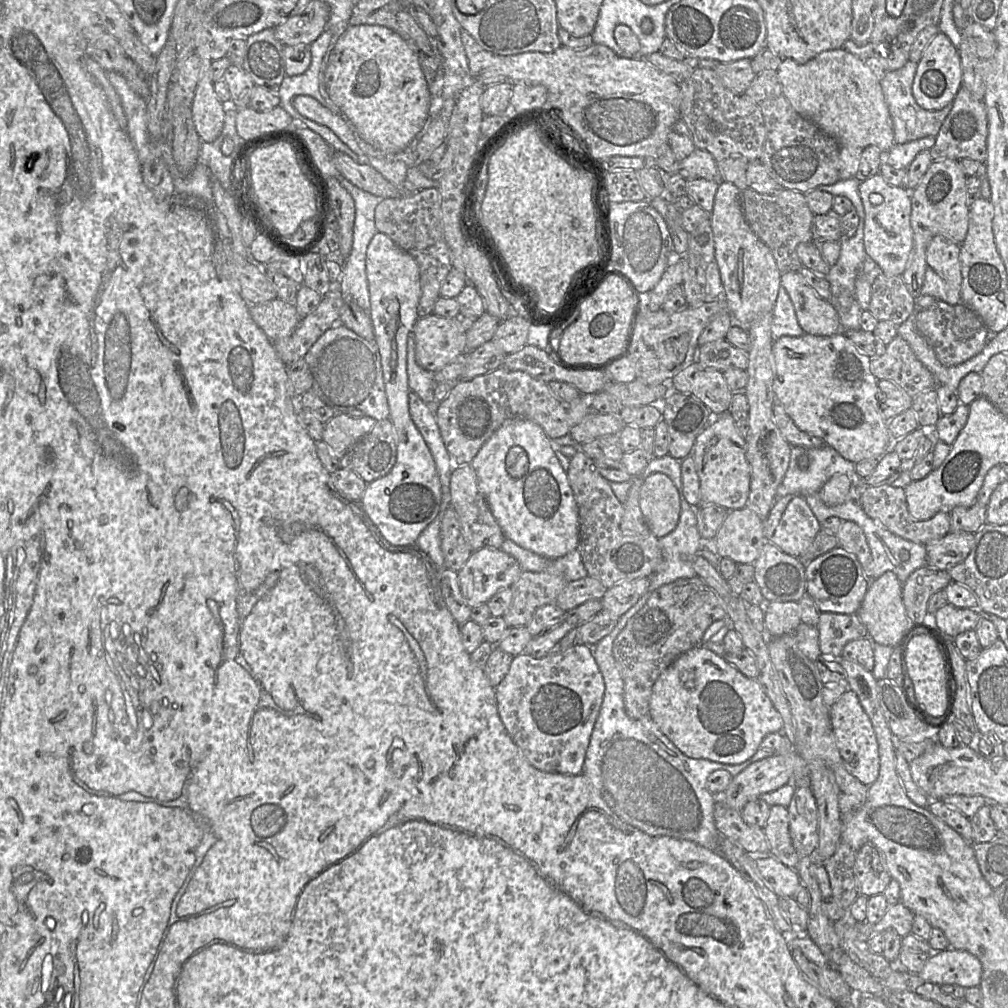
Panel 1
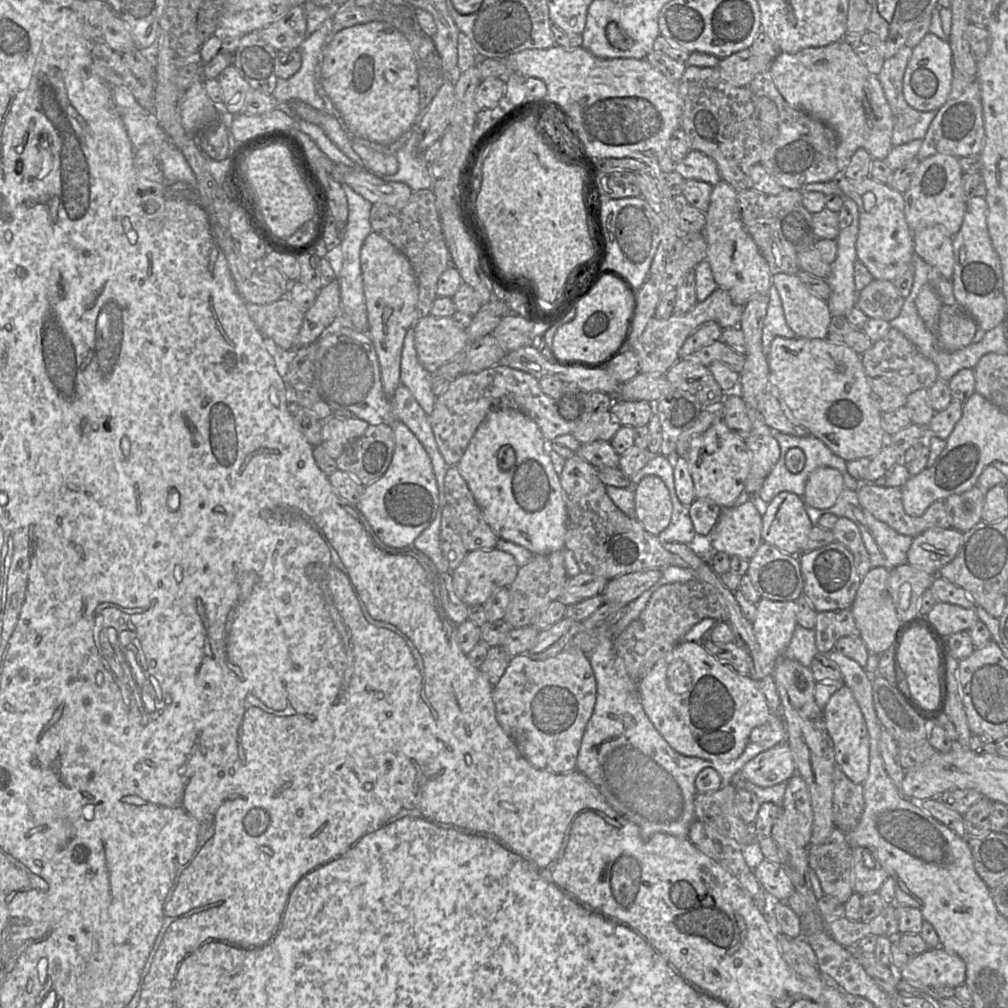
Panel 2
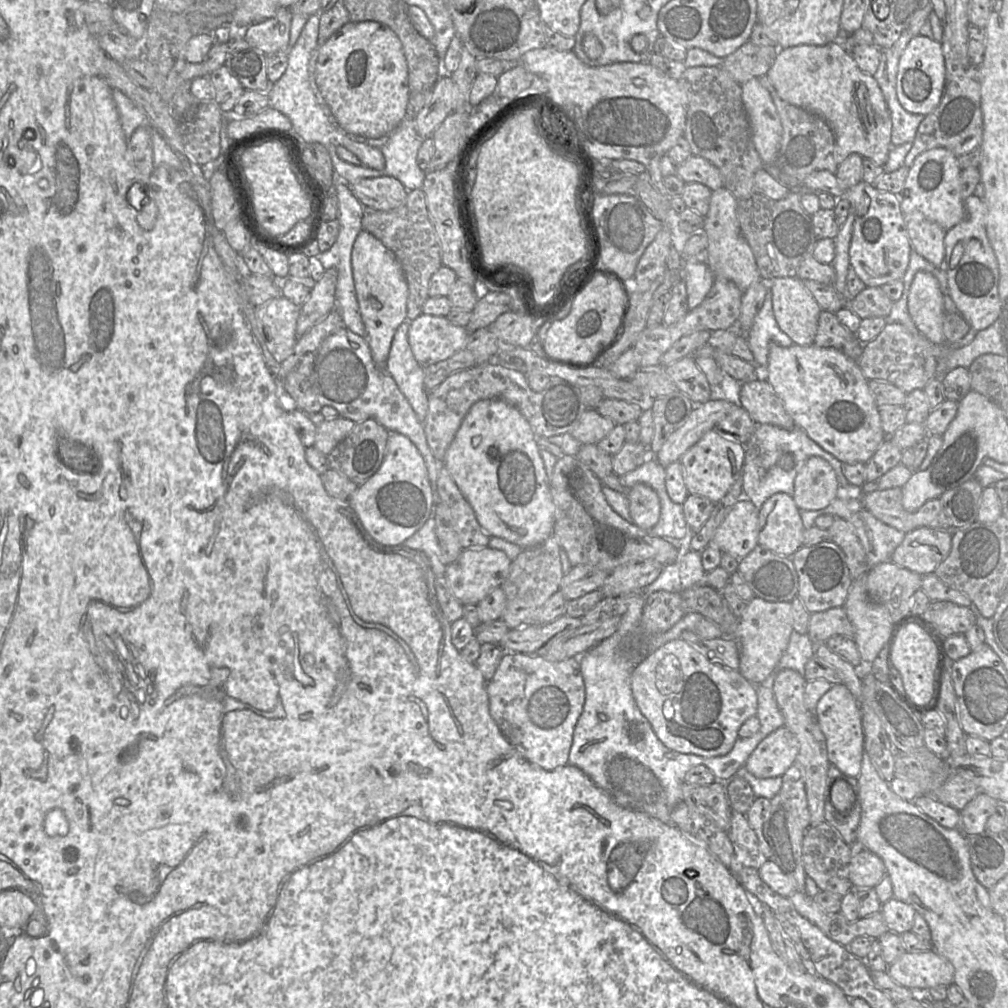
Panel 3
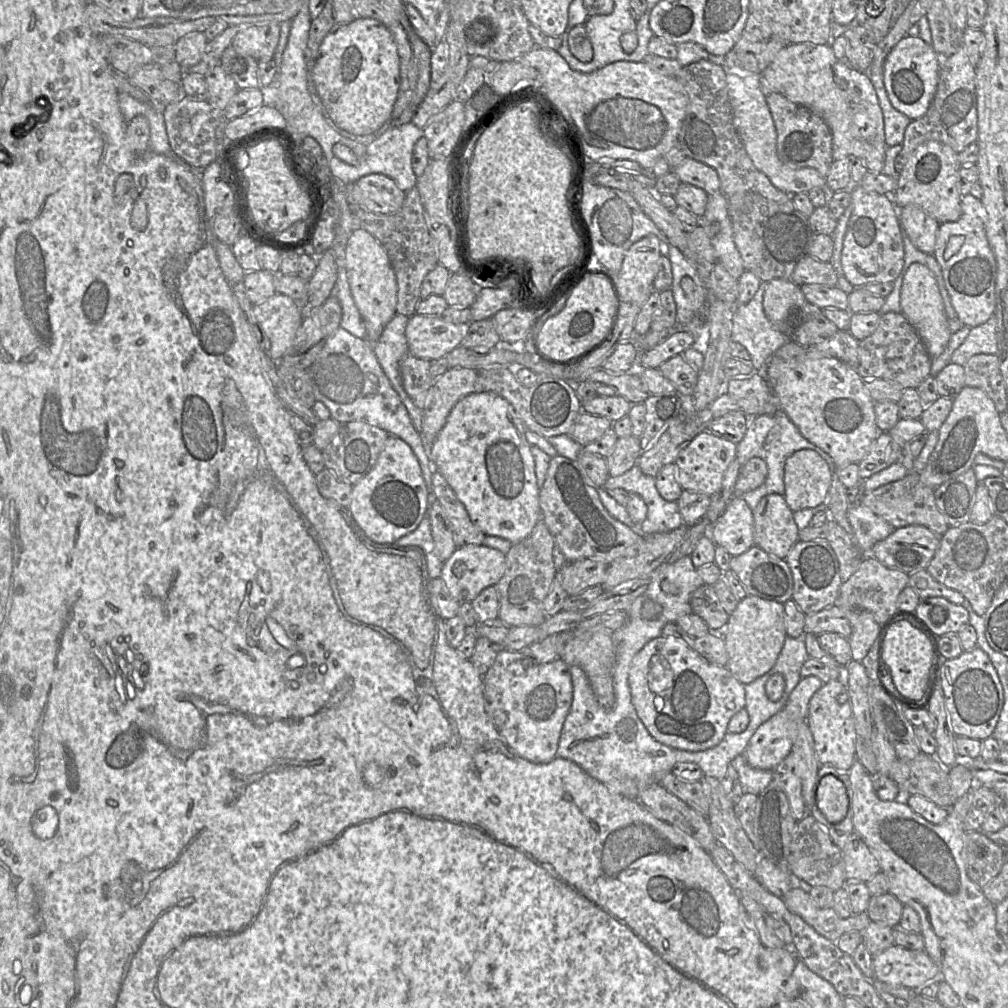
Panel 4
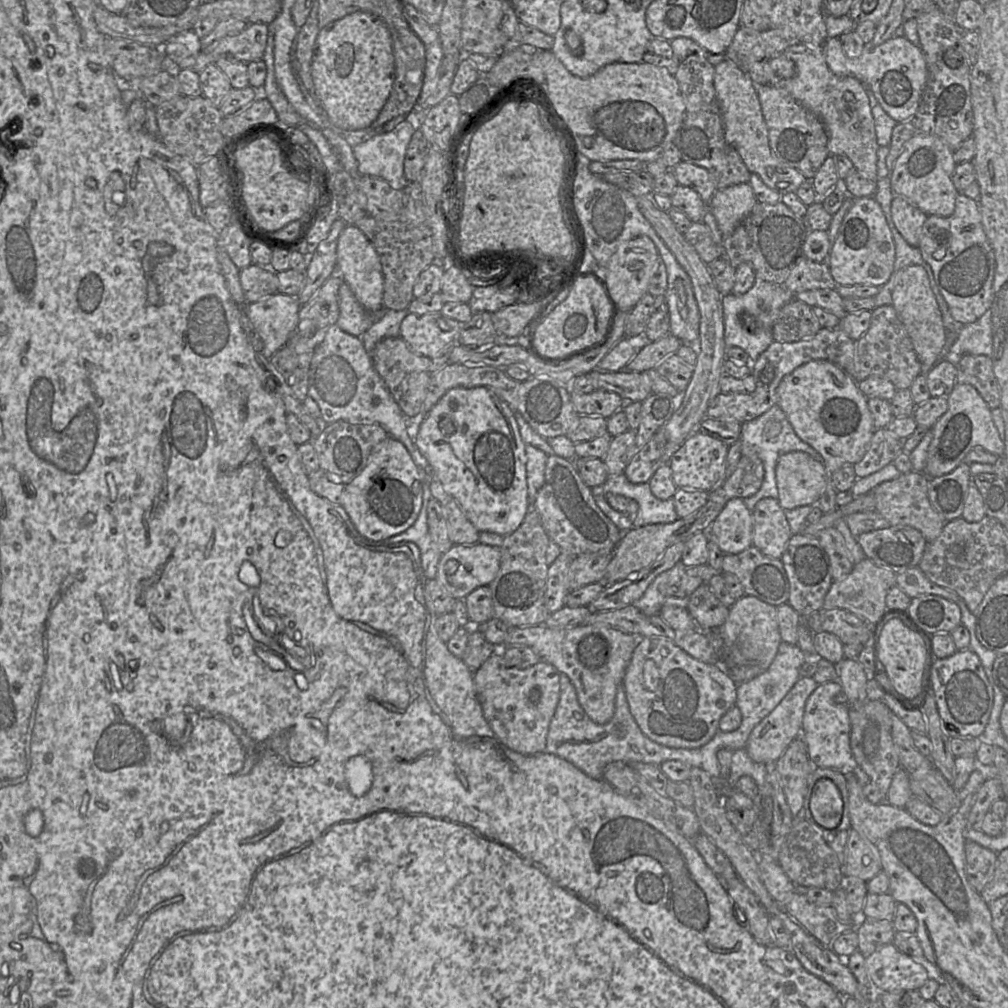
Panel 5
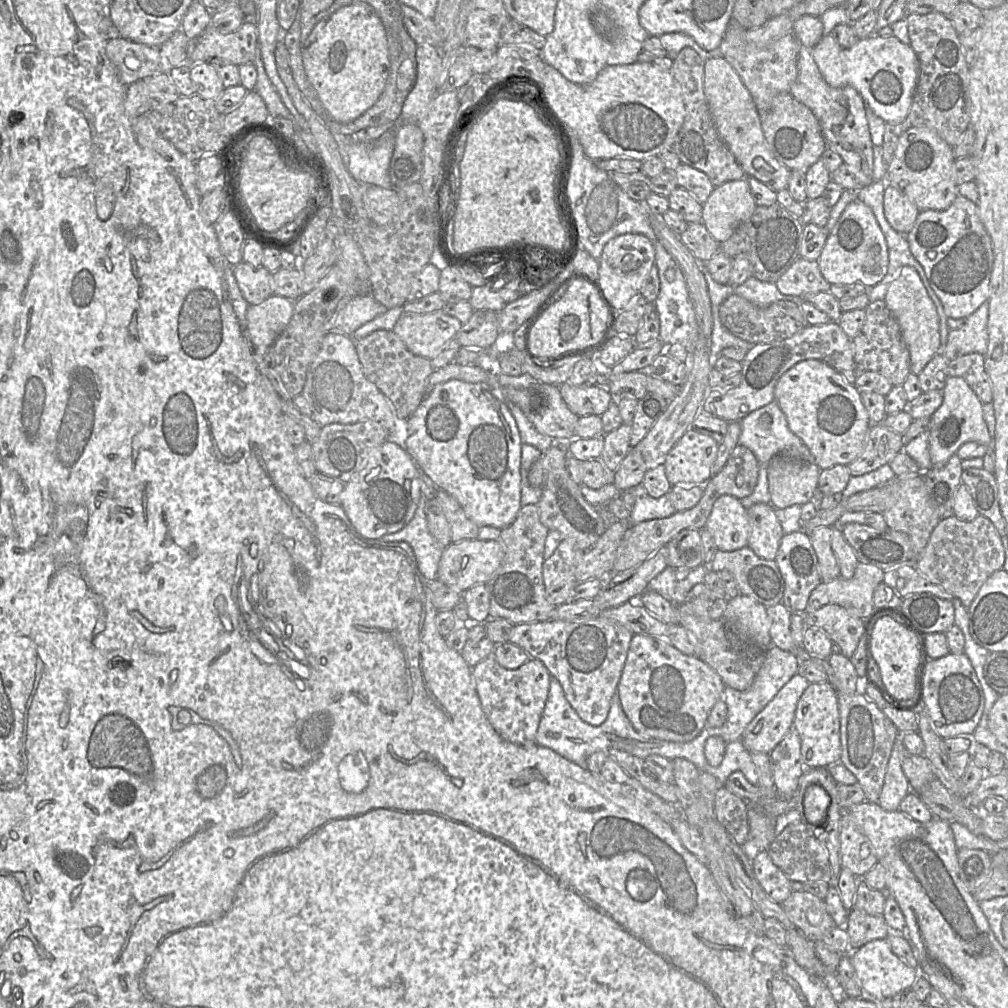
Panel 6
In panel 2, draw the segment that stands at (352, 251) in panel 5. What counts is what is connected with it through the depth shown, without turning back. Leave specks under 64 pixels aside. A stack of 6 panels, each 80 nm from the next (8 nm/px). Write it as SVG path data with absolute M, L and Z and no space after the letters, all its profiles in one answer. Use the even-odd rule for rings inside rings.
M372 231L360 251L360 266L368 315L368 335L377 353L383 391L391 399L401 384L400 363L404 338L419 320L419 288L408 258L386 238Z

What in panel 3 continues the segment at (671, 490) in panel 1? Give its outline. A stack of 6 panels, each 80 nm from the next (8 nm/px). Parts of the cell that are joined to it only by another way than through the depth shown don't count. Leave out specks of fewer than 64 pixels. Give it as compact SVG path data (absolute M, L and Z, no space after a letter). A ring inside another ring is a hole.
M637 483L627 495L632 522L641 530L653 528L660 517L660 502L655 490L644 483Z

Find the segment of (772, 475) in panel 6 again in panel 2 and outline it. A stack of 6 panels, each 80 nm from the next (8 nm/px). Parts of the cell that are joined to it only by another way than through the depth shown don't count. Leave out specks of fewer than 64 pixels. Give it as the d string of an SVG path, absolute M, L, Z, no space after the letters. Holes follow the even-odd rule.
M820 467L810 473L802 499L807 506L827 509L836 503L844 489L844 480L838 470Z

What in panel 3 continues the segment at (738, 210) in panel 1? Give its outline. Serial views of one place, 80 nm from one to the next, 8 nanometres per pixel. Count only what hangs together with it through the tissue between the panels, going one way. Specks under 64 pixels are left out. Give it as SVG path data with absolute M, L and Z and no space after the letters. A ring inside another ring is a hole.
M725 187L712 191L709 211L704 217L704 227L708 237L708 266L714 276L733 281L744 292L753 283L762 280L754 254L743 237L736 215L737 199Z

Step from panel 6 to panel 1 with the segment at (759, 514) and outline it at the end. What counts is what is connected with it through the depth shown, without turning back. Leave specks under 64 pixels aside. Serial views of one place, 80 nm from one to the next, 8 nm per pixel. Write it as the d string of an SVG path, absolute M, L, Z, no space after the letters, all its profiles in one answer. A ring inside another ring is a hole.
M789 494L778 498L764 520L767 542L786 554L800 558L822 529L805 497Z

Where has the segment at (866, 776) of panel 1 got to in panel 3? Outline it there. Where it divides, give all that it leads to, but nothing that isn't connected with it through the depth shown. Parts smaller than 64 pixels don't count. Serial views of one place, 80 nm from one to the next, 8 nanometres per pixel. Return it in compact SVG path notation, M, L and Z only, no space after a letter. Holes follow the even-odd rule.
M834 684L820 698L814 714L826 739L829 762L845 775L857 778L864 753L864 734L858 701L844 684Z

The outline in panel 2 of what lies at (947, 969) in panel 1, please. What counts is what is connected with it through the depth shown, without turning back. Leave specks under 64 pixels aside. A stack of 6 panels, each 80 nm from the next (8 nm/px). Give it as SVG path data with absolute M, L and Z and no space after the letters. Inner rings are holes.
M942 947L915 955L903 968L895 970L898 976L913 986L957 987L965 983L964 960Z

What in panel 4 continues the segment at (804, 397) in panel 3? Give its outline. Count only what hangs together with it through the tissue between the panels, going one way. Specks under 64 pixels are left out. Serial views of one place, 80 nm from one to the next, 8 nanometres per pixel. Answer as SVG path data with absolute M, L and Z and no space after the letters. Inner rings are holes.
M833 357L784 362L789 367L778 378L773 391L792 423L809 442L825 451L838 468L862 461L883 431L876 424L875 402L857 369Z

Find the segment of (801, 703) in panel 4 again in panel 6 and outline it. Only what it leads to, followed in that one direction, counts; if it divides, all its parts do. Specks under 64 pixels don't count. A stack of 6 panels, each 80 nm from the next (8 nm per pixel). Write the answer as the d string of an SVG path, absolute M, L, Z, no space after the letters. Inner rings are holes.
M797 673L748 724L741 741L750 753L769 754L793 729L797 703L809 684Z

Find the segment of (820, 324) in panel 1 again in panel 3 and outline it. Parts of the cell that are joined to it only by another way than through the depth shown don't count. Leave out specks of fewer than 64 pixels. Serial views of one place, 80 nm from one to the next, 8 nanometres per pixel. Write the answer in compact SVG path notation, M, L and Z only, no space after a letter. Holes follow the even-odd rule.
M797 277L774 278L767 282L767 286L780 329L794 344L813 345L822 308L802 280Z

